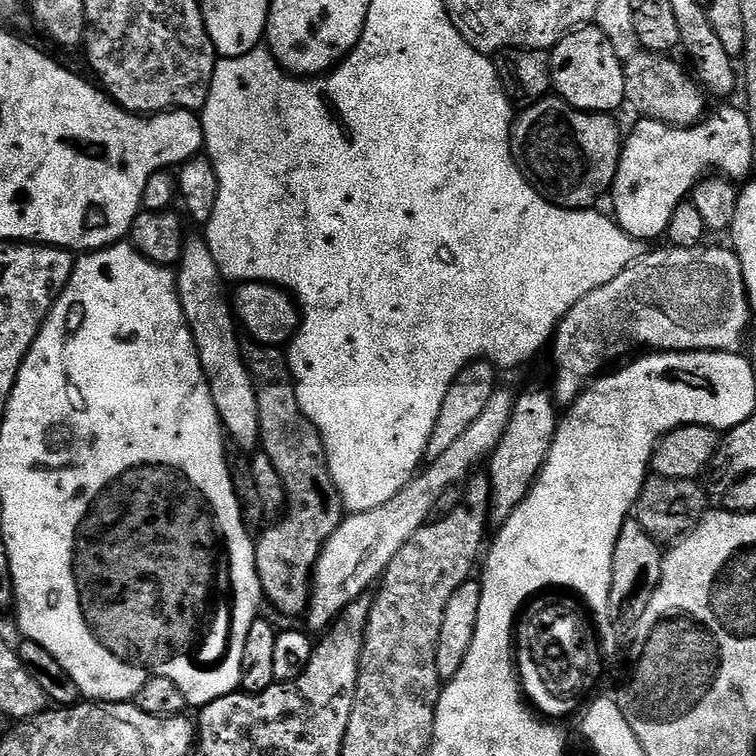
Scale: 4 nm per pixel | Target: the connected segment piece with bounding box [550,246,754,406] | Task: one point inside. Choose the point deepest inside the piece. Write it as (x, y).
(676, 299)

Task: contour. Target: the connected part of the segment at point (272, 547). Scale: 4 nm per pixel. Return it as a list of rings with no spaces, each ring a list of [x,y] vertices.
[[[252,342],[249,345],[244,348],[244,361],[256,384],[258,394],[260,448],[270,458],[270,462],[274,462],[274,470],[278,470],[278,478],[282,478],[286,501],[286,507],[279,517],[281,520],[273,528],[265,527],[255,541],[256,569],[260,579],[260,590],[263,599],[267,603],[269,600],[282,615],[303,617],[308,611],[312,569],[315,568],[330,534],[334,534],[334,530],[338,530],[338,526],[344,521],[346,509],[338,494],[338,486],[330,474],[330,466],[320,432],[312,425],[310,418],[302,414],[296,384],[292,380],[292,372],[288,369],[287,355],[280,348],[270,348],[267,344]]]

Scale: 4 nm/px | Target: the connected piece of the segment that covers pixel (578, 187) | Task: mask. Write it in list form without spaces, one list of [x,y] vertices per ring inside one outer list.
[[[545,98],[537,104],[523,109],[515,117],[512,126],[512,157],[520,168],[532,189],[547,198],[551,204],[560,208],[588,210],[600,199],[607,197],[612,191],[612,183],[618,170],[622,132],[612,121],[611,115],[603,112],[583,112],[559,98]]]

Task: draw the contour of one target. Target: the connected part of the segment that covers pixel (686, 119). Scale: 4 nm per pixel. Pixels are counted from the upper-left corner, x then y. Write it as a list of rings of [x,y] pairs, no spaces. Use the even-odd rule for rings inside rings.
[[[641,51],[640,55],[627,60],[624,66],[624,99],[632,108],[644,118],[661,120],[664,124],[672,124],[676,128],[691,128],[705,119],[704,96],[701,85],[690,75],[687,67],[679,68],[668,54],[653,54]]]

